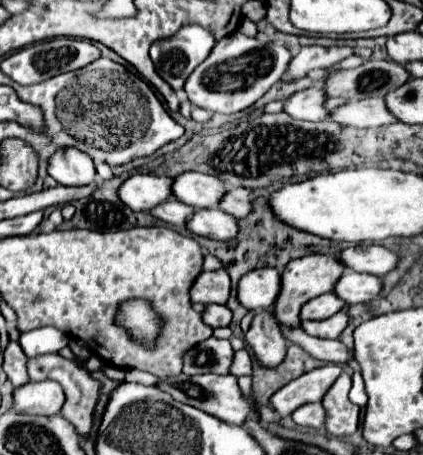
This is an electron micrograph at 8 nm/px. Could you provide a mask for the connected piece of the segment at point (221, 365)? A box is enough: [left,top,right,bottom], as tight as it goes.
[183,336,233,374]

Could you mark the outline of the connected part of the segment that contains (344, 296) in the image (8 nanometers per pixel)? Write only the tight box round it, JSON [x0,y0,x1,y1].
[335,270,383,304]

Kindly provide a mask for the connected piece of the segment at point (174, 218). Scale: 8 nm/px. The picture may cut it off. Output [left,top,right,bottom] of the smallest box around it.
[151,196,195,228]

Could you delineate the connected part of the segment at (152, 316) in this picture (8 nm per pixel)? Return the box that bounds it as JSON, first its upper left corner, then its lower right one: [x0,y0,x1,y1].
[115,298,165,348]

